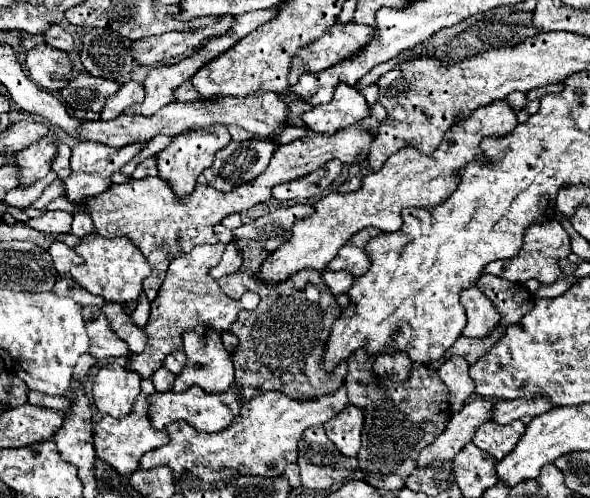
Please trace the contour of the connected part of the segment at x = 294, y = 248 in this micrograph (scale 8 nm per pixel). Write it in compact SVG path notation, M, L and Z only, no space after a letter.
M491 102L487 106L481 106L479 110L473 110L467 118L457 120L449 128L449 132L445 132L443 142L431 156L425 156L415 148L403 148L391 158L387 158L383 170L363 178L363 184L357 192L349 192L349 194L331 192L323 196L315 204L315 214L311 218L305 218L303 222L297 222L291 240L285 242L279 250L275 250L267 258L267 262L263 262L257 274L259 282L269 282L269 284L283 282L289 278L291 272L305 270L305 268L323 272L325 264L331 258L335 258L335 254L339 252L339 246L343 246L343 242L347 242L351 234L363 228L373 226L379 228L381 232L399 230L401 226L399 212L403 208L435 206L435 202L447 198L459 182L457 170L461 170L463 164L471 162L473 158L483 156L479 142L485 137L507 135L515 126L517 126L517 118L513 108L507 102Z

